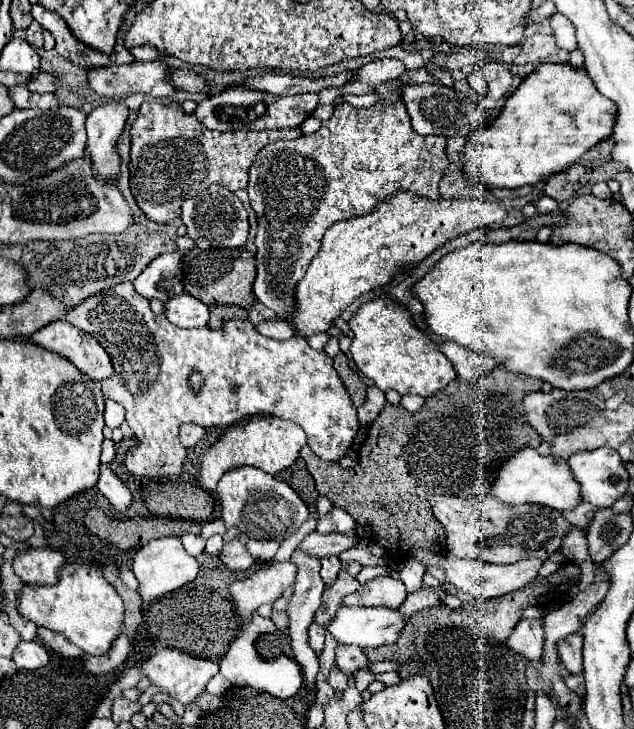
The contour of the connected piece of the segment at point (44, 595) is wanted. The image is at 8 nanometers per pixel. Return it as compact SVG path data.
M87 563L65 565L65 569L59 571L59 583L53 587L25 585L17 601L17 609L23 617L35 621L37 625L65 635L73 645L81 647L89 655L105 655L123 633L123 599L113 585L103 579L101 569Z

